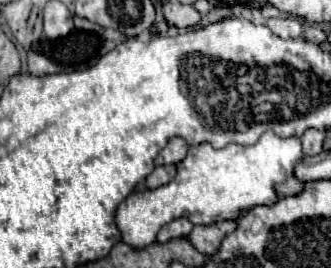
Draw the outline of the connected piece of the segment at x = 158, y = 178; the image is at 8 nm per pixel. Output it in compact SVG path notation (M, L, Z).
M171 164L171 166L157 166L157 168L147 176L145 186L147 186L147 188L159 188L159 186L171 182L171 180L175 178L175 174L177 174L177 168L175 168L173 164Z

